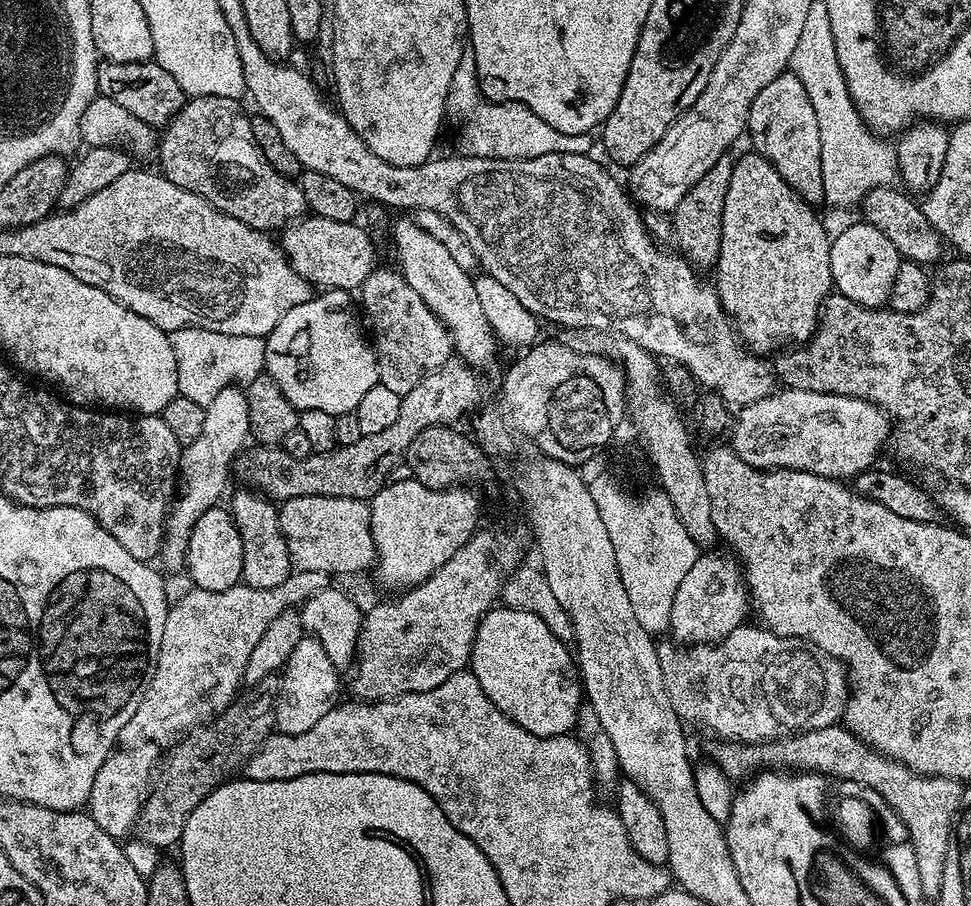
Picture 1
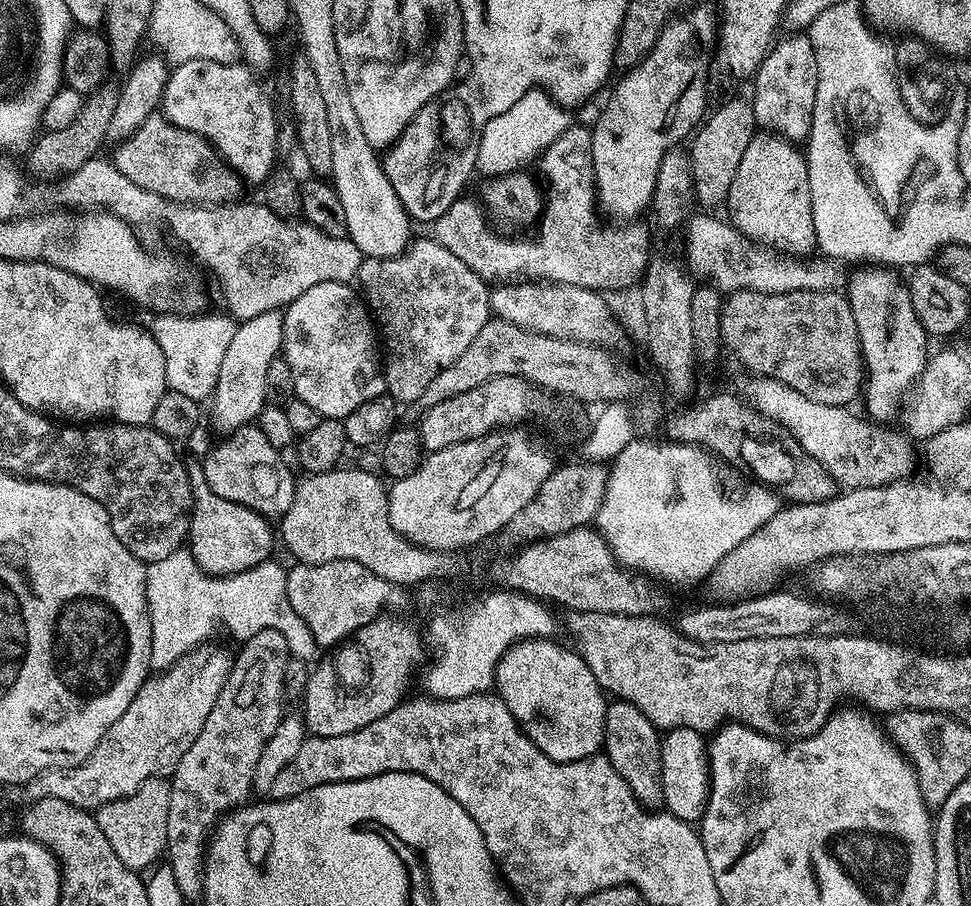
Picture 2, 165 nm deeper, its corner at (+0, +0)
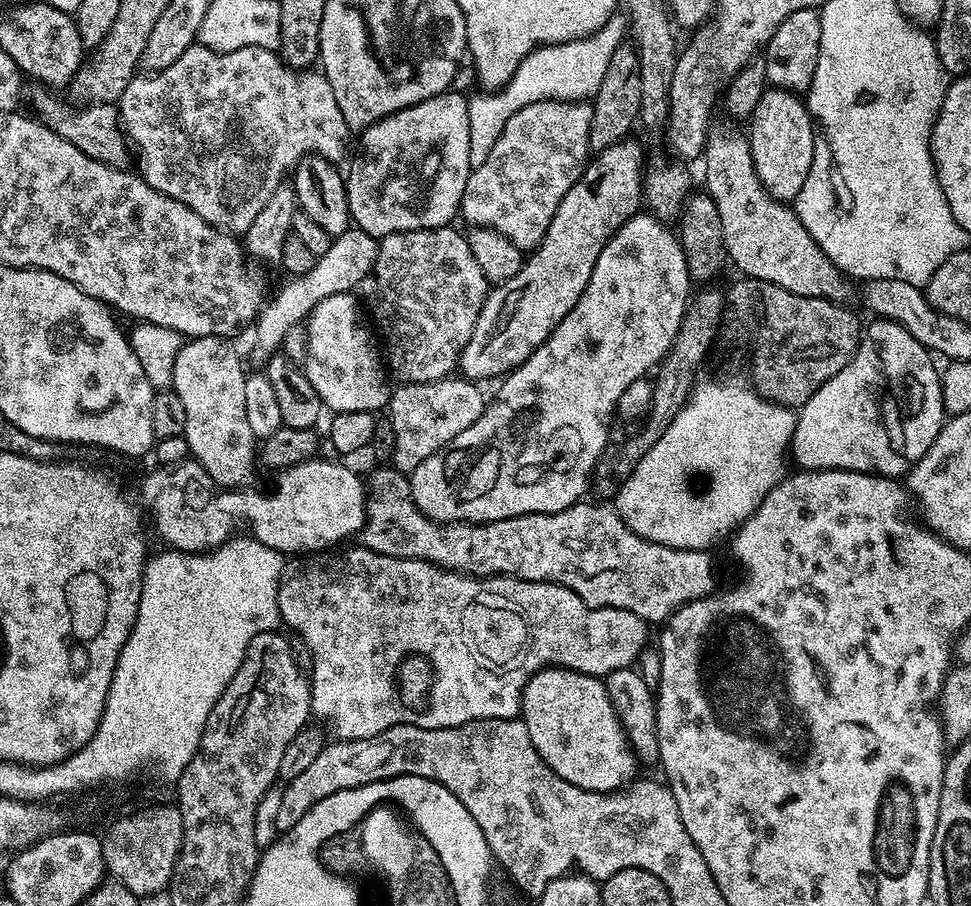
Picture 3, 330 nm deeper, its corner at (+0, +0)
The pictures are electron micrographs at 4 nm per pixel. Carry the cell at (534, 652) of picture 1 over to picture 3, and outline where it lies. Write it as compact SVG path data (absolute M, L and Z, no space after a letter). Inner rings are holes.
M544 668L534 674L530 682L526 682L519 719L524 721L526 730L530 730L530 742L534 742L534 750L538 750L544 765L554 770L558 778L591 792L615 792L637 779L638 757L622 730L601 677L582 674L569 668Z

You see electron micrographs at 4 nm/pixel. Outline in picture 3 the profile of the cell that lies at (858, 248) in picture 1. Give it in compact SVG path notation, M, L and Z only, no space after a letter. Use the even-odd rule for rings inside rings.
M876 318L871 321L873 324L863 329L862 335L859 337L856 353L850 358L850 362L846 362L846 366L842 366L842 370L838 370L838 374L834 374L834 378L830 378L826 382L822 382L822 386L818 386L818 390L814 390L814 394L801 404L796 412L796 429L792 435L792 446L790 449L791 459L796 459L801 469L821 472L829 468L830 470L846 470L847 472L870 472L877 476L891 476L893 478L907 477L908 472L912 469L913 464L917 464L922 458L922 454L926 454L926 450L930 450L930 446L934 442L934 438L938 438L938 434L942 430L946 419L946 409L944 406L944 389L942 387L942 376L932 365L934 361L933 353L922 346L922 342L918 342L918 338L914 338L914 334L910 334L910 330L903 327L894 320L885 318Z

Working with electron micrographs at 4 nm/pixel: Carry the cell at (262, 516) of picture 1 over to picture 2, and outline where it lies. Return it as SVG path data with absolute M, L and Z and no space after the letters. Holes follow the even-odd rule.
M245 426L229 432L208 453L202 456L206 480L210 489L230 502L240 503L265 516L272 522L290 510L298 483L292 477L288 464L283 460L281 449L270 446L266 434L258 426Z

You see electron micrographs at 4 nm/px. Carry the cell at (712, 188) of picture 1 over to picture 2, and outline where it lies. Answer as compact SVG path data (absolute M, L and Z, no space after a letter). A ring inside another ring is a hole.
M751 99L728 100L721 108L714 108L707 113L706 119L690 140L696 191L694 200L697 205L705 204L708 207L705 209L708 210L716 210L719 204L721 207L727 201L730 182L734 182L734 174L738 171L738 162L742 162L742 154L746 151L746 146L750 146L758 131Z

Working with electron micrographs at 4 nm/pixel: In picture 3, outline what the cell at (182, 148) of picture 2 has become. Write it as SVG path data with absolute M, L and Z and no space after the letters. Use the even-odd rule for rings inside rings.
M40 90L32 96L32 108L35 119L41 120L50 130L54 130L66 142L74 142L82 154L94 158L111 168L127 169L130 164L130 141L120 127L118 108L115 103L89 104L84 107L75 103L67 104L62 95L52 90ZM80 107L80 108L75 108ZM36 111L36 112L35 112ZM129 160L129 164L128 164Z

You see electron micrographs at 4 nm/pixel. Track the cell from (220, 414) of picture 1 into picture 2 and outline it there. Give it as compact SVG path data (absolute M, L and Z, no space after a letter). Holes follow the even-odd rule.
M263 312L249 320L239 321L234 339L230 341L226 355L222 357L222 370L218 370L218 382L212 391L212 420L227 434L251 425L270 400L270 385L266 378L266 366L281 355L284 347L284 313Z

